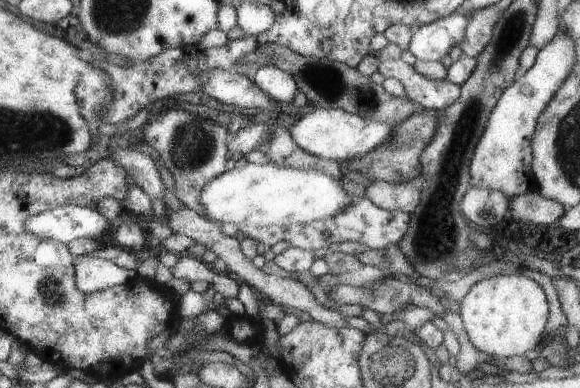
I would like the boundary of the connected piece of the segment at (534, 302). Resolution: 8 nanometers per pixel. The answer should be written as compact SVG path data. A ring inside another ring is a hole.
M513 273L488 276L475 282L460 300L458 314L475 350L517 359L544 338L548 310L543 288L524 275Z

